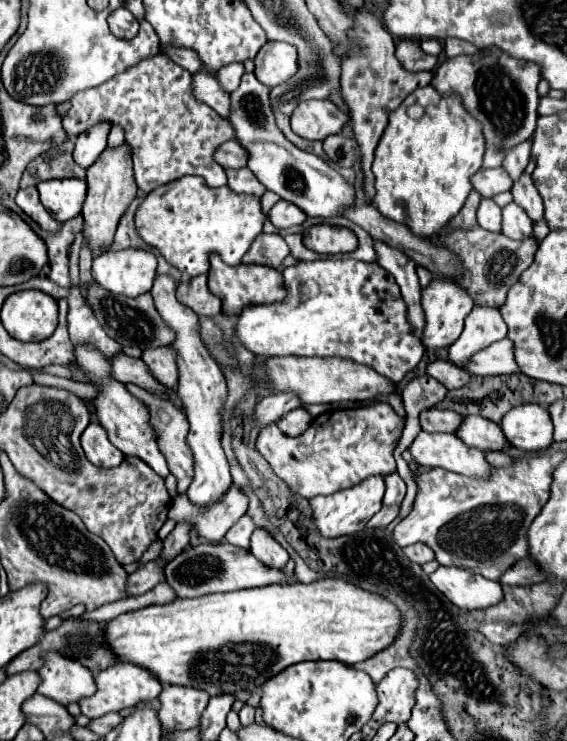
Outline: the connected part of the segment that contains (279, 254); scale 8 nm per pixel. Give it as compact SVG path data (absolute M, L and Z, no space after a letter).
M260 233L244 253L242 263L260 263L278 269L288 253L288 245L278 233Z

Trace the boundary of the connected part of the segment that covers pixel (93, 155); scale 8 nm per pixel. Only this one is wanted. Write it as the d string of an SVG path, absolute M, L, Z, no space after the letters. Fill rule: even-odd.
M92 127L92 131L78 135L76 147L74 147L74 161L82 169L88 169L100 157L100 153L106 149L108 131L110 131L110 127Z

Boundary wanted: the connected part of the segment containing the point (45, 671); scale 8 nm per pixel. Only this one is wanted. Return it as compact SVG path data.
M44 651L44 665L40 673L40 695L50 695L62 705L76 703L82 697L88 697L96 691L92 671L82 663L64 657L58 651Z

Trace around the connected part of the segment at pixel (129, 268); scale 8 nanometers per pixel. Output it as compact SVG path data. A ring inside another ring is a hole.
M138 249L106 251L94 259L92 277L106 291L138 297L152 289L156 277L156 257Z

